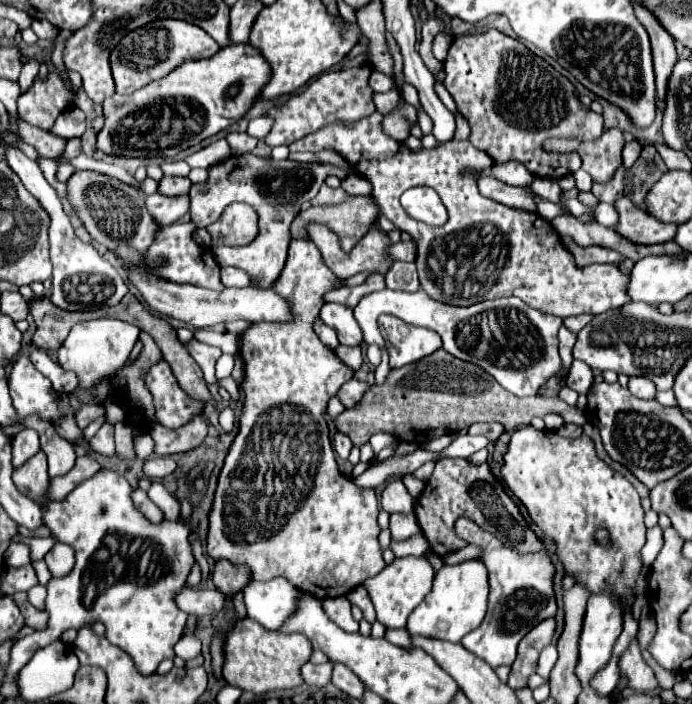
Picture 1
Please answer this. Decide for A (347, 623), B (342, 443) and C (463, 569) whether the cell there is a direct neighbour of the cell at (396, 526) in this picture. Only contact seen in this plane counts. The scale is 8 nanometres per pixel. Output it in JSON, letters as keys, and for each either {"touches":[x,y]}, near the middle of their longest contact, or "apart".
{"A":"apart","B":"apart","C":"apart"}

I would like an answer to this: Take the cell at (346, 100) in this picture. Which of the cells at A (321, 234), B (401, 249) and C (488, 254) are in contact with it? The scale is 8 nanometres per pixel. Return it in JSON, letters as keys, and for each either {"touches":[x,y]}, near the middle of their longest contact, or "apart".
{"A":"apart","B":"apart","C":{"touches":[329,123]}}

